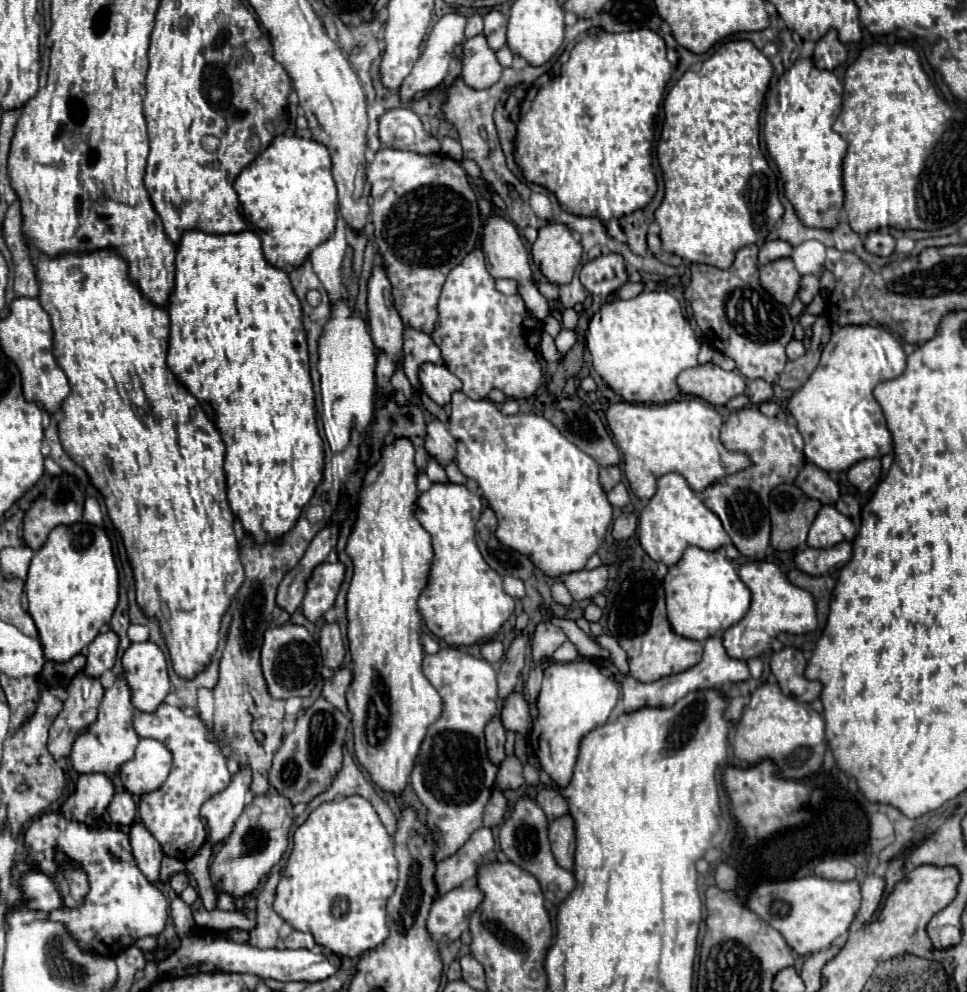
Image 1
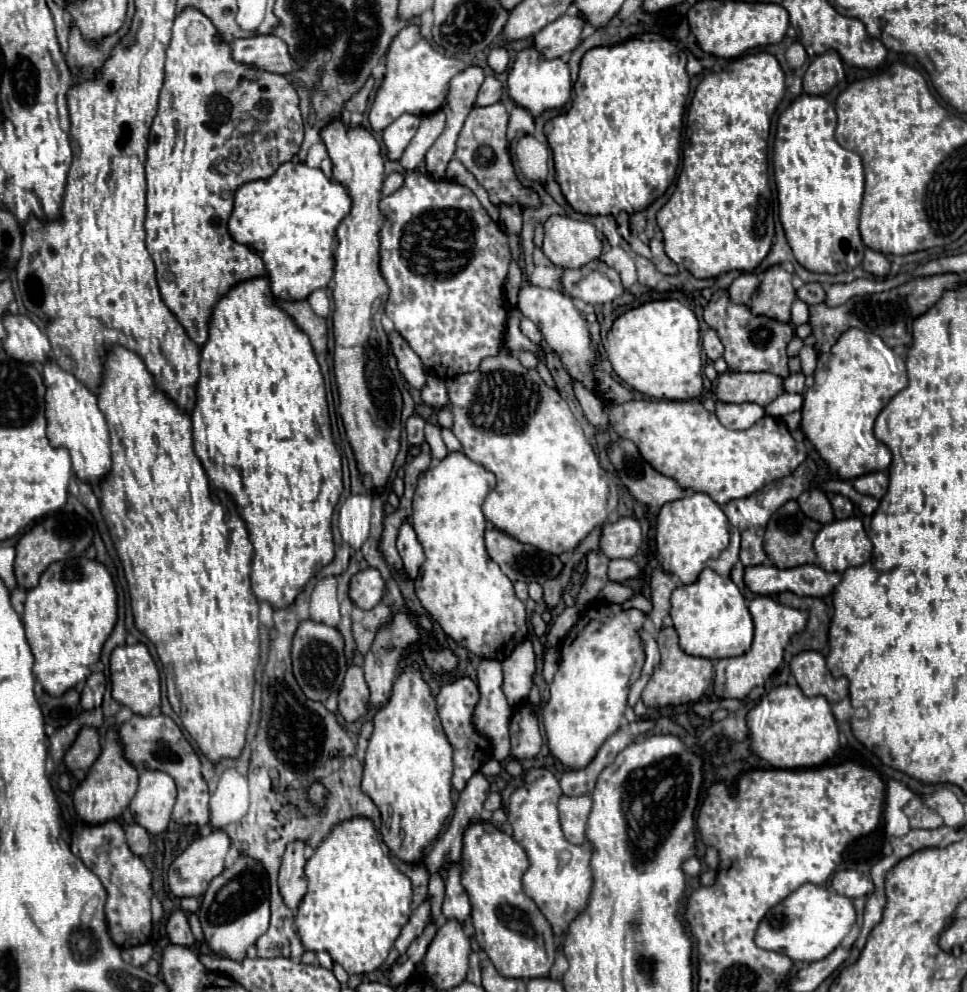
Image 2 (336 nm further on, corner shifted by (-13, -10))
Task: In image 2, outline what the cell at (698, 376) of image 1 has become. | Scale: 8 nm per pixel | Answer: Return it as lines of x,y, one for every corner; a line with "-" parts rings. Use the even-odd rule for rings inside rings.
725,372
717,378
715,396
725,404
743,404
755,402
759,406
771,404
783,390
783,380
769,372
741,374

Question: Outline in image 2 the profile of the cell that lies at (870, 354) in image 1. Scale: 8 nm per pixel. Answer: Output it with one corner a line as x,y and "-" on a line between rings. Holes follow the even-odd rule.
849,328
827,356
819,358
815,386
805,392
801,428
821,458
843,480
861,474
887,470
891,464
889,448
873,434
873,424
881,408
907,386
905,362
879,336

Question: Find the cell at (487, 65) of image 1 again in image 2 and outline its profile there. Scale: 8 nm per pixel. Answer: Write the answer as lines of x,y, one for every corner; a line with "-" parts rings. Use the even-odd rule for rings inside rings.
495,102
489,106
477,106
469,112
463,130
459,132
455,158
463,162
463,166
477,178
477,182
489,192
493,204
519,204
519,206
539,206
539,196
533,190
527,190
519,184
509,152
507,152
507,120
509,114
503,102
-
487,154
491,154
487,158

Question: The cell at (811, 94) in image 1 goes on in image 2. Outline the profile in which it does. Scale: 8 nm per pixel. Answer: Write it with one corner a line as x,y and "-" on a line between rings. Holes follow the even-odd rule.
801,94
791,102
791,106
779,116
773,146
773,170
779,196
779,218
785,228
787,242
793,256
801,266
813,272
849,272
863,262
865,244
859,234
859,210
863,200
863,164
857,152
845,150
835,140
835,106
821,96

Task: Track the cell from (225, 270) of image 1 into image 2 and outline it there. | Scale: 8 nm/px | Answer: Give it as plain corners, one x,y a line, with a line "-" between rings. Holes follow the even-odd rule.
267,274
249,278
243,282
237,282
223,298
217,300
213,306
211,318
209,318
209,338
201,348
201,376
197,382
197,400
191,410
191,422
193,422
193,444
195,444
195,454
205,466
205,472
209,474
209,480
213,482
213,488
225,490
231,500
235,502
241,518
247,524
249,530
249,540
255,548
255,556
251,562
251,588
255,596
265,602
269,602
275,608
285,608
289,606
295,596
301,592
301,588
307,584
315,572
329,564
333,560
333,536
331,536
331,518
333,510
339,502
339,496
343,492
343,482
341,482
341,456
335,448
335,442
331,438
331,424
329,424
329,410
327,410
327,394
325,394
325,382
321,376
321,368
315,360
313,346
309,342
309,336
293,322
293,318
275,304
275,296
269,286

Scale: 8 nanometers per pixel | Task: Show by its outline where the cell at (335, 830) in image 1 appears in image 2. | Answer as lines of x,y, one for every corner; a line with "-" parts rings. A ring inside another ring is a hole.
369,818
337,824
305,864
309,880
295,924
305,950
327,950
347,974
375,972
411,914
411,880
383,852

